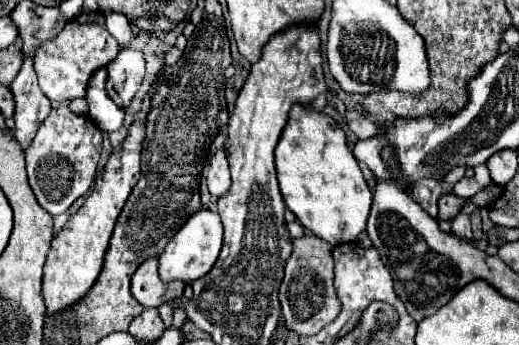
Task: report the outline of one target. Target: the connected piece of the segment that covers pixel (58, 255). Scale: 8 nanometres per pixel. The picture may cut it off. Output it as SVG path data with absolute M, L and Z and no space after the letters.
M153 89L143 97L141 109L135 115L127 137L121 141L121 145L109 155L105 167L99 171L95 179L95 189L89 193L81 209L71 215L71 219L65 223L65 227L55 235L51 249L47 253L45 263L45 277L43 277L43 297L47 305L47 313L57 313L57 309L65 309L73 305L73 301L79 301L87 289L93 287L93 281L97 281L97 273L101 271L105 249L109 247L109 239L115 227L115 221L135 187L135 183L141 177L141 147L145 139L145 119L151 107Z

